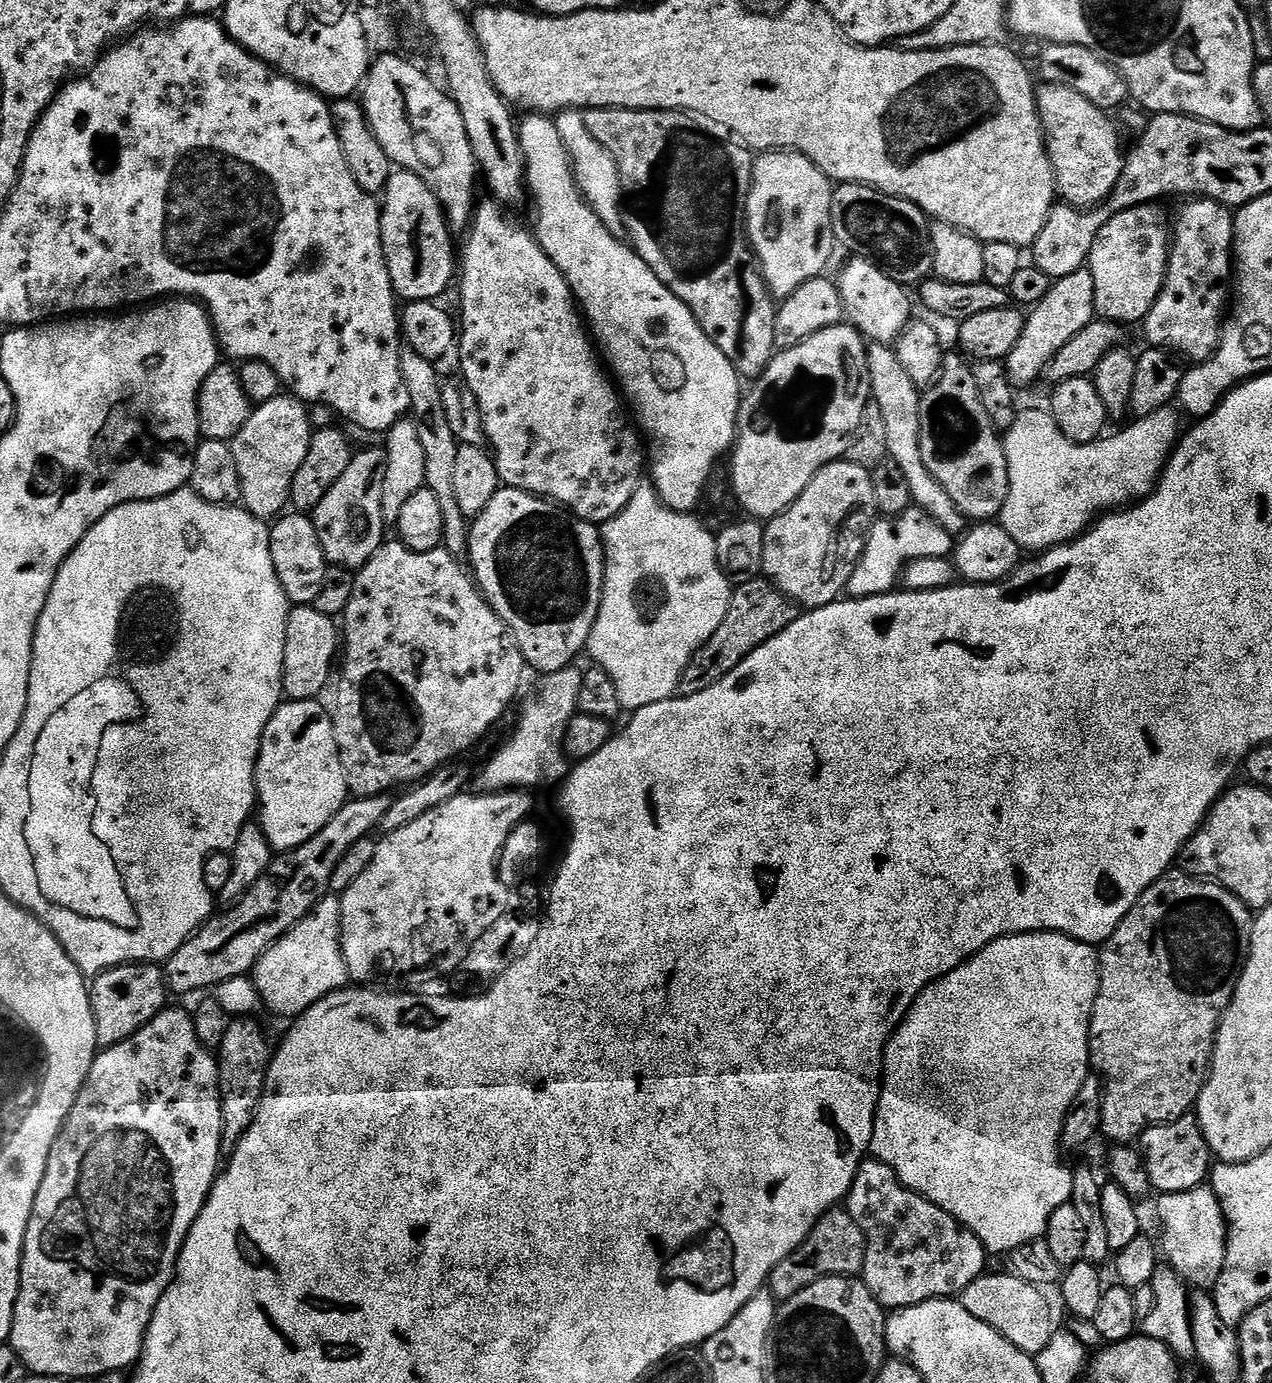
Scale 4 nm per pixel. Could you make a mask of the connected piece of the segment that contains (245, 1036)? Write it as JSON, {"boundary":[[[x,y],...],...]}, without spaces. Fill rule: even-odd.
{"boundary":[[[256,1018],[233,1019],[218,1049],[224,1148],[228,1150],[236,1147],[236,1142],[244,1137],[254,1122],[268,1077],[268,1063],[271,1062],[274,1051],[273,1045],[268,1045],[259,1022],[252,1019]]]}

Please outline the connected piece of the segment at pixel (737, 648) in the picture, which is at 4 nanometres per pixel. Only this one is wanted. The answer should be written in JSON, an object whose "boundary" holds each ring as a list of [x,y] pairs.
{"boundary":[[[767,578],[745,580],[733,591],[730,606],[722,626],[714,630],[714,638],[698,649],[690,666],[686,668],[680,679],[678,689],[680,696],[693,696],[726,678],[734,666],[742,663],[747,656],[754,654],[758,646],[770,642],[786,626],[796,621],[798,615],[797,605],[793,604],[789,596],[779,592]]]}

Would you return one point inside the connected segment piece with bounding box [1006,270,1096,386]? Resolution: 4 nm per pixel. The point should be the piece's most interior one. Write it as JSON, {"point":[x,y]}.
{"point":[1069,306]}

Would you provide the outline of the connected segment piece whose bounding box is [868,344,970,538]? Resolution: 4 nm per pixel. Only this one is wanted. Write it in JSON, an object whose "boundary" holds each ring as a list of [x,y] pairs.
{"boundary":[[[872,344],[868,349],[868,365],[870,366],[870,382],[872,383],[872,400],[882,410],[882,419],[886,422],[886,446],[888,459],[898,462],[898,468],[910,485],[912,503],[923,512],[930,514],[942,530],[946,530],[954,538],[968,531],[970,521],[958,510],[954,498],[942,490],[938,478],[926,470],[926,462],[922,462],[922,422],[920,421],[921,389],[914,386],[910,374],[902,362],[898,362],[895,347],[887,344]]]}

